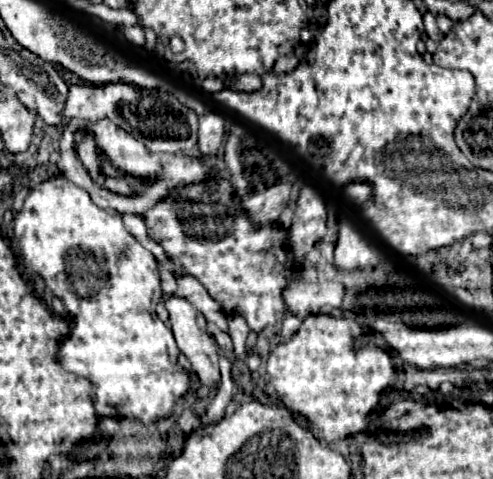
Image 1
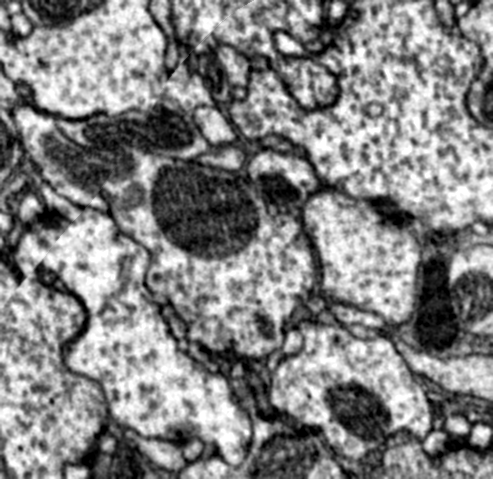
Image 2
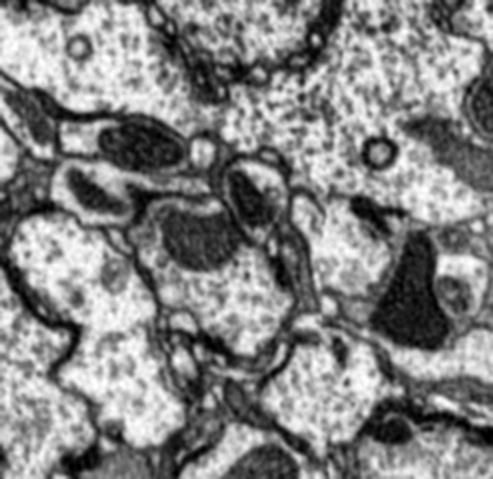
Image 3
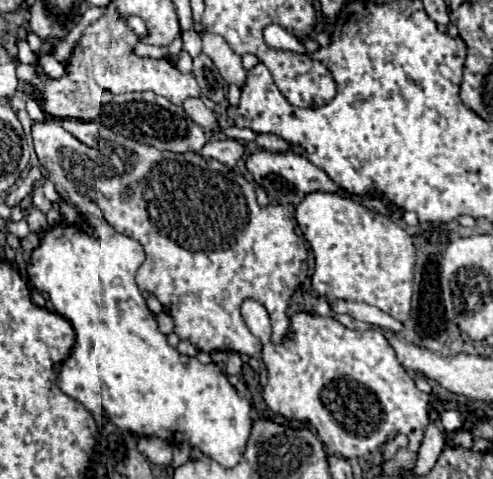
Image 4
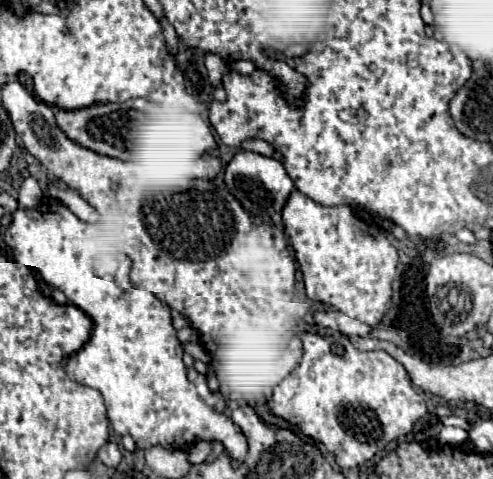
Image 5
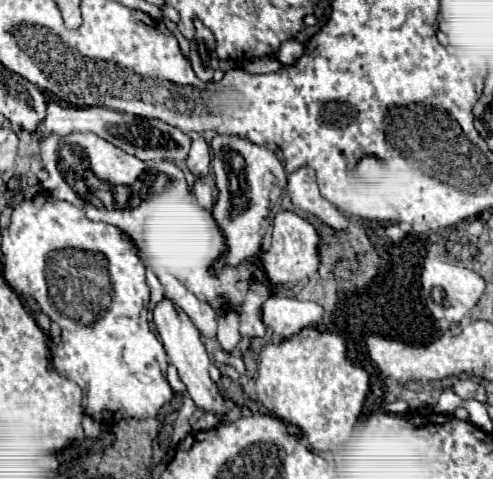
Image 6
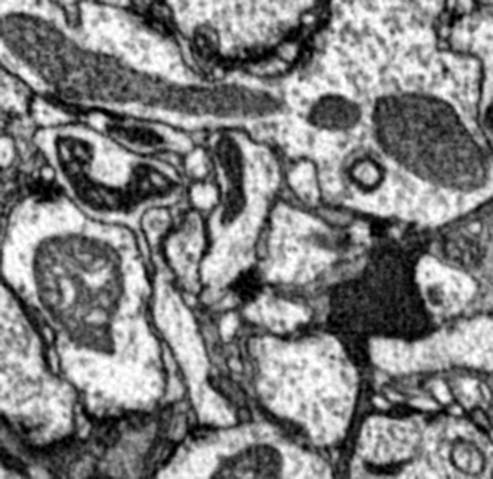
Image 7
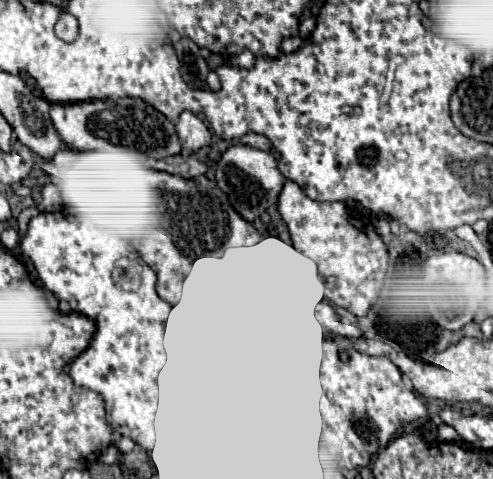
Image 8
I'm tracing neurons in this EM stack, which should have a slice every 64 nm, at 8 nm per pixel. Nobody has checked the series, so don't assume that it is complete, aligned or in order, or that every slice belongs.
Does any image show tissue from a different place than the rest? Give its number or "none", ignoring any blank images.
none

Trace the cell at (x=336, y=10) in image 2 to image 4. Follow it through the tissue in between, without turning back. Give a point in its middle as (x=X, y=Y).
(x=332, y=0)

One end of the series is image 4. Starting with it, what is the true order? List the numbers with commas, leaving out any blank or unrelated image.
4, 2, 5, 8, 3, 1, 6, 7

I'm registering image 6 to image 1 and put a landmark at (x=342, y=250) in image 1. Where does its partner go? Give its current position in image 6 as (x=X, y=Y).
(x=325, y=275)

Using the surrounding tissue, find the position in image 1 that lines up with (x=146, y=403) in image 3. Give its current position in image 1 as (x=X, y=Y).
(x=153, y=382)

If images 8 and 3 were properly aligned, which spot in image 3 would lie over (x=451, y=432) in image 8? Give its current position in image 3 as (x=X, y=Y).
(x=439, y=416)

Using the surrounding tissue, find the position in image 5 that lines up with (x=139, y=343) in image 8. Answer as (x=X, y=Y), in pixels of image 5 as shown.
(x=137, y=339)

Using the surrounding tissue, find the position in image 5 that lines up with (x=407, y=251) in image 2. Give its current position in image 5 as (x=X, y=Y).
(x=389, y=258)

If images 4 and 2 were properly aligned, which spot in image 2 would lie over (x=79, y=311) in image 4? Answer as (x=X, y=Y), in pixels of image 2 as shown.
(x=87, y=288)

